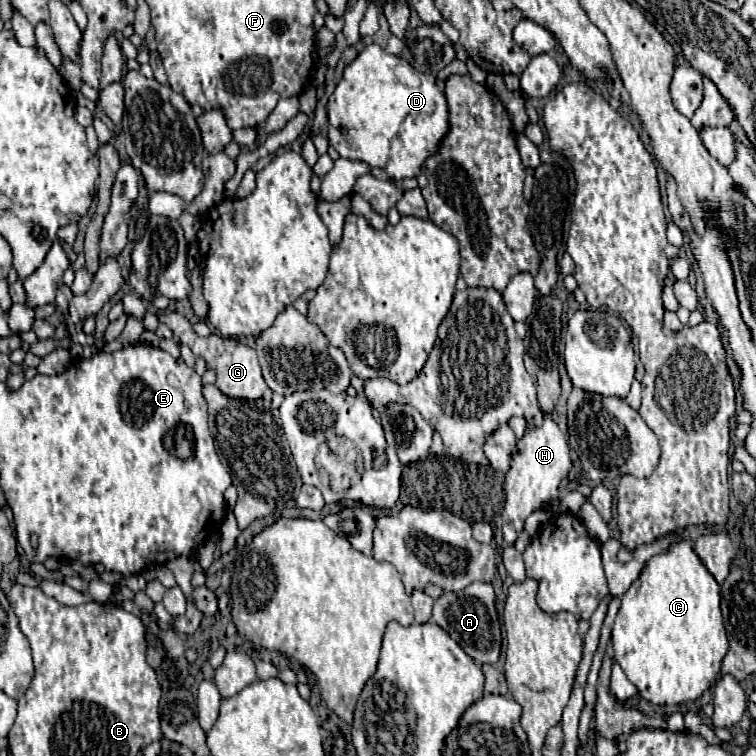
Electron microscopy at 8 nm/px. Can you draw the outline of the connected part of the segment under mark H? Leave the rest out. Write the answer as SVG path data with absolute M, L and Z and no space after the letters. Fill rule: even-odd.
M544 412L542 424L528 422L526 434L516 440L516 452L512 454L510 470L506 472L506 484L504 484L506 504L504 504L504 512L502 512L502 522L504 522L502 532L504 532L504 540L508 544L516 542L516 538L524 526L524 520L534 510L540 510L546 502L550 502L552 498L558 498L558 486L568 476L570 468L572 468L570 448L568 448L566 436L558 428L554 416L550 412Z

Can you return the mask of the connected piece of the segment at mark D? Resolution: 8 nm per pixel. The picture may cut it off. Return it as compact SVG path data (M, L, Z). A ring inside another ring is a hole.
M368 44L342 72L342 80L328 100L328 138L342 158L362 160L372 168L382 168L390 178L404 180L418 176L422 162L436 152L440 140L448 132L448 104L434 80L416 72L400 56L388 54L378 44ZM396 68L404 68L398 76Z

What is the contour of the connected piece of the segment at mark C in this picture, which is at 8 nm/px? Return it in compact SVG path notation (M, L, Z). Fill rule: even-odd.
M688 540L672 542L668 552L654 554L644 564L640 576L622 596L612 628L612 644L614 660L624 668L628 680L638 688L640 696L652 704L686 704L688 700L700 698L704 690L716 682L722 658L728 652L728 638L720 614L720 586Z

